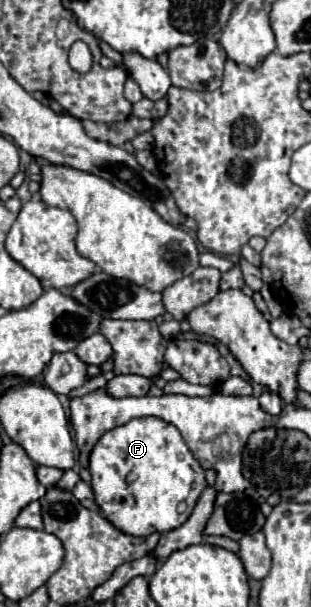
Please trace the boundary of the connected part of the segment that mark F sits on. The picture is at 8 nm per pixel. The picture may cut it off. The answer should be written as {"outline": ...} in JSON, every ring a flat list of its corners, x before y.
{"outline":[[138,417,106,431,94,445,88,467,92,473,90,485,100,513,126,535,148,537,148,533,166,533,180,527,190,517,200,493,206,489,204,469,190,453,180,431,158,417]]}

